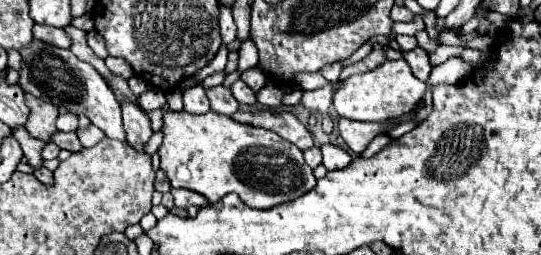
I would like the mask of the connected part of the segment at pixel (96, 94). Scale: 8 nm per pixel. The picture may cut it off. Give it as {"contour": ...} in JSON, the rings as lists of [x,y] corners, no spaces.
{"contour":[[[33,39],[27,47],[19,49],[23,63],[19,71],[19,85],[25,93],[31,93],[47,103],[63,105],[71,113],[83,113],[97,125],[107,137],[125,141],[125,129],[121,123],[121,105],[117,103],[113,91],[95,71],[93,65],[77,59],[69,49],[59,49],[51,43],[41,43]]]}

